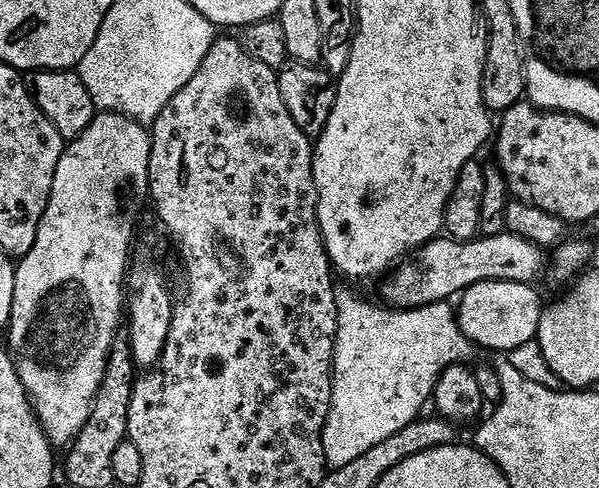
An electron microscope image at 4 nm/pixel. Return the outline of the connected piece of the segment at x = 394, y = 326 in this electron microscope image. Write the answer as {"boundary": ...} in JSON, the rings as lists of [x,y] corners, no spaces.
{"boundary":[[[337,285],[334,290],[337,310],[337,334],[334,341],[334,387],[332,404],[326,427],[322,433],[326,465],[337,468],[352,464],[364,452],[376,448],[380,440],[396,436],[400,428],[421,415],[424,404],[431,401],[434,385],[439,376],[452,365],[466,364],[471,360],[476,346],[458,326],[458,315],[449,301],[432,302],[411,310],[385,308],[377,310],[354,291]]]}

